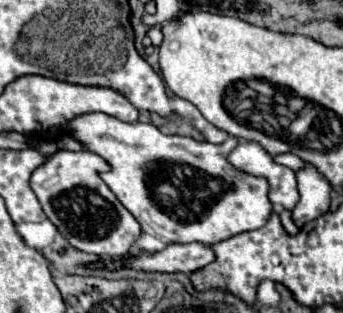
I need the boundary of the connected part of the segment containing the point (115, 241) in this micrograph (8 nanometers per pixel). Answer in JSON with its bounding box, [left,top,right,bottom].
[30,150,142,258]

